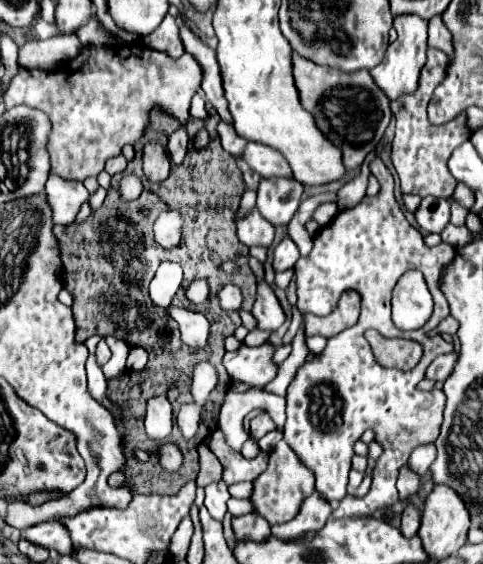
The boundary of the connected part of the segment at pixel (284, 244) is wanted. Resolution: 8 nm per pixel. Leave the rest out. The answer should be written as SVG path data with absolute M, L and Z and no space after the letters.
M285 236L281 240L281 244L275 248L275 254L273 254L275 272L283 272L283 270L293 268L297 260L299 260L299 250L297 250L295 242L289 236Z

